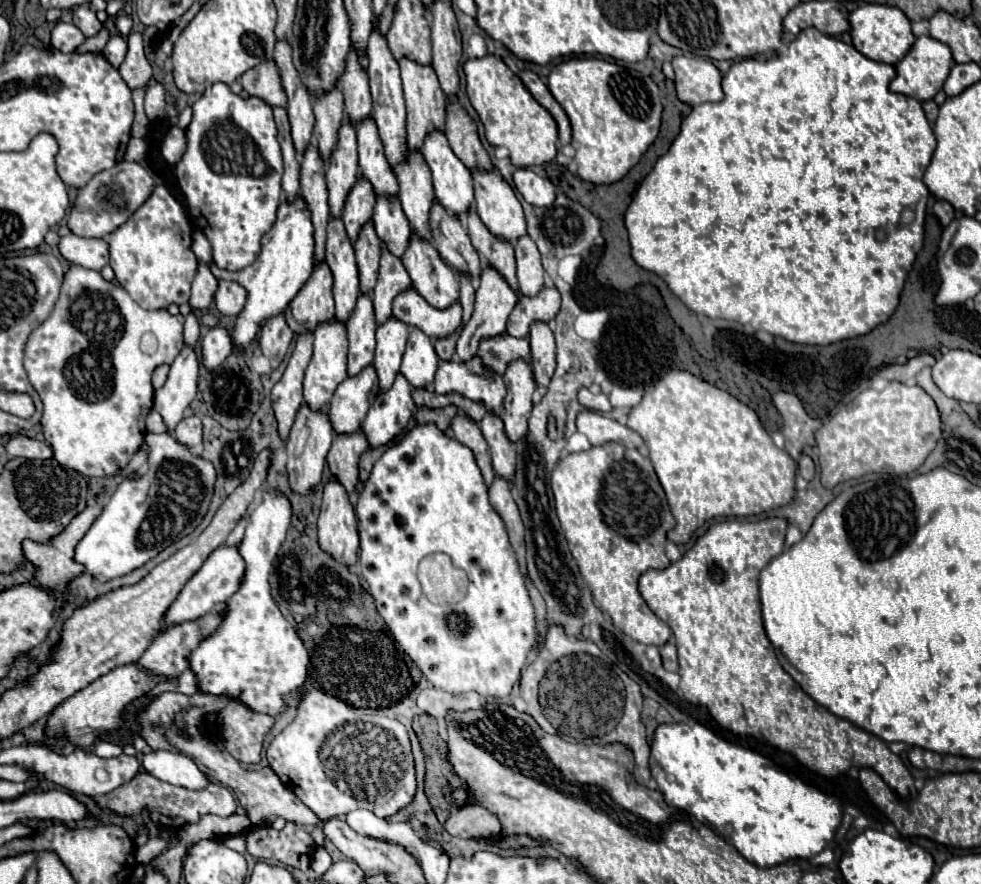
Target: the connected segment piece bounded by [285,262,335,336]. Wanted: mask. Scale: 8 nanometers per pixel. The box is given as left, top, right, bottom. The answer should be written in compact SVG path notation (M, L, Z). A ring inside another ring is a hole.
M323 262L319 270L313 270L311 278L307 280L307 286L303 286L303 290L299 290L299 294L293 298L285 318L289 328L297 336L315 332L319 324L333 320L335 304L333 304L331 284L333 284L331 270Z

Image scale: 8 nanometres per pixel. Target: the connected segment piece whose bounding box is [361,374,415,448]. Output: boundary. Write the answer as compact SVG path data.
M397 374L391 390L377 396L361 426L371 448L389 444L407 428L415 410L411 392L413 388L409 386L409 382L401 374Z

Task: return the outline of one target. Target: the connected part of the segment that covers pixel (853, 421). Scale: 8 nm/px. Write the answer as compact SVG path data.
M889 382L881 392L867 388L815 432L821 484L835 488L845 480L861 478L871 472L905 476L923 464L939 436L941 420L937 406L923 388L905 386L901 382Z

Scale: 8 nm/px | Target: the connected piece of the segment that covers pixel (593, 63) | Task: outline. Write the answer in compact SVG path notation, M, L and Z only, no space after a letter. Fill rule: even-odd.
M571 58L551 70L547 86L569 116L577 174L591 184L621 180L659 134L663 104L651 76L607 60Z

